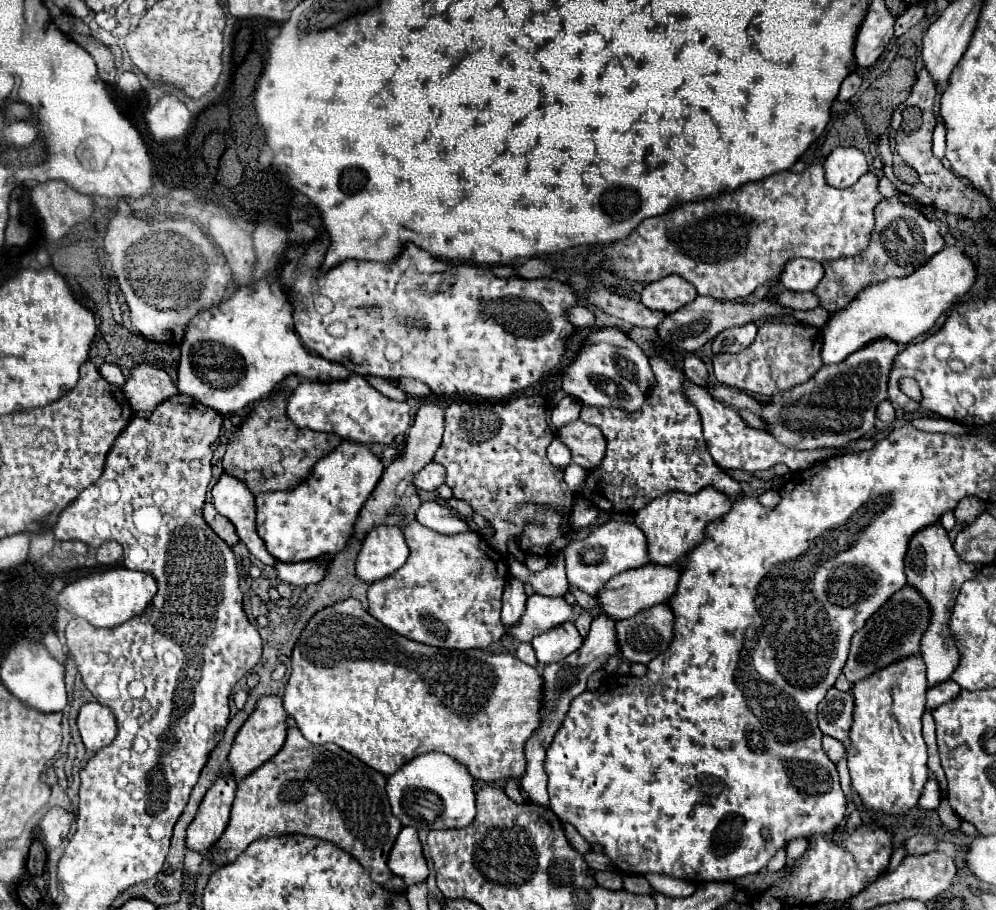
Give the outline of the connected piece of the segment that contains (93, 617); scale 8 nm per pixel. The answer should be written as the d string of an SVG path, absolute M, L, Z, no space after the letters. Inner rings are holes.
M118 566L102 572L92 572L70 582L58 594L58 604L68 612L72 612L74 616L88 620L94 626L112 628L124 624L134 616L140 616L144 608L150 604L150 600L154 598L154 594L156 594L156 580L150 574Z

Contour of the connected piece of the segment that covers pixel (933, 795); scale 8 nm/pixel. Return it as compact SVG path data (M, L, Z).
M924 786L922 798L920 798L920 808L936 810L938 804L940 804L940 790L938 790L938 786Z

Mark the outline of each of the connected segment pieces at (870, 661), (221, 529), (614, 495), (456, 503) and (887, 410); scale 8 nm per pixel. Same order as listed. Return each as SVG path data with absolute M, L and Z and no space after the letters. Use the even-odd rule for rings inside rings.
M904 586L898 590L866 624L862 630L858 630L852 638L852 648L848 662L844 666L844 676L850 682L858 682L878 668L884 668L892 664L894 660L900 660L910 654L918 654L920 650L920 638L928 626L930 618L930 608L926 600L918 594L916 588Z
M206 504L206 506L204 506L204 520L208 522L208 526L210 526L228 546L234 546L234 544L240 540L238 534L236 534L234 524L232 524L228 518L224 518L222 514L218 514L212 504Z
M652 356L650 366L656 384L640 410L628 412L624 408L582 406L580 420L596 424L604 432L608 448L602 464L594 468L594 472L588 472L586 486L578 490L578 496L602 512L638 512L662 494L696 494L706 486L730 498L741 498L741 485L724 473L708 452L700 414L684 396L684 372L672 368L660 356Z
M452 498L448 504L450 504L450 508L452 508L462 520L472 520L472 518L474 518L474 510L472 510L470 504L466 504L466 502L462 502L462 500L456 500L456 498Z
M884 400L884 402L878 406L876 416L878 416L878 420L882 420L882 422L892 422L892 420L896 418L896 410L894 410L894 406L892 406L888 400Z

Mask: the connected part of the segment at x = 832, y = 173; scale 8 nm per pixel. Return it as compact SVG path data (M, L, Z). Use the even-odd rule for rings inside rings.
M834 148L824 162L824 172L828 186L848 188L868 172L868 162L864 152L856 148Z

